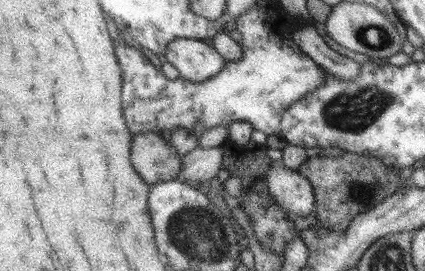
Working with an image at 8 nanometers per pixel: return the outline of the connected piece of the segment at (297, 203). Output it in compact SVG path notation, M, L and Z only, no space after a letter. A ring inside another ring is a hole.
M282 162L273 163L267 170L267 187L275 203L290 213L303 218L311 214L316 203L313 187L297 170L287 168Z

